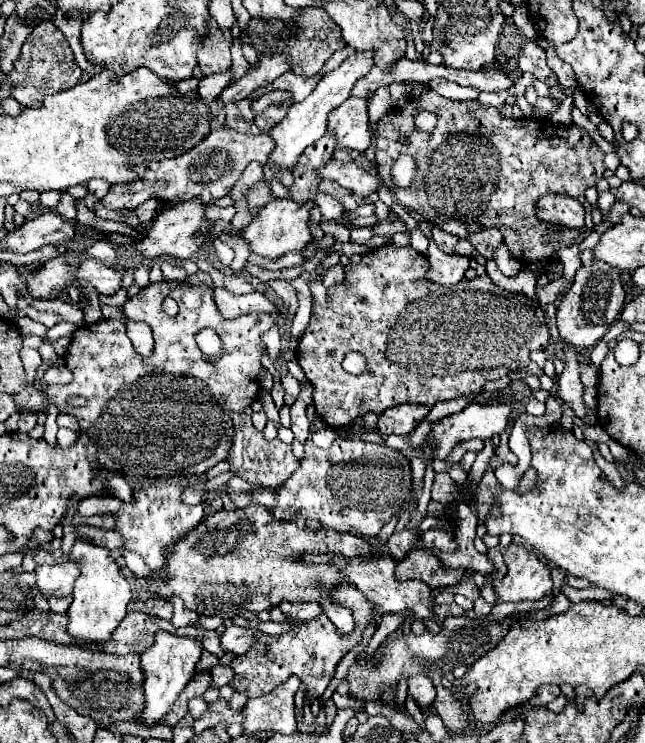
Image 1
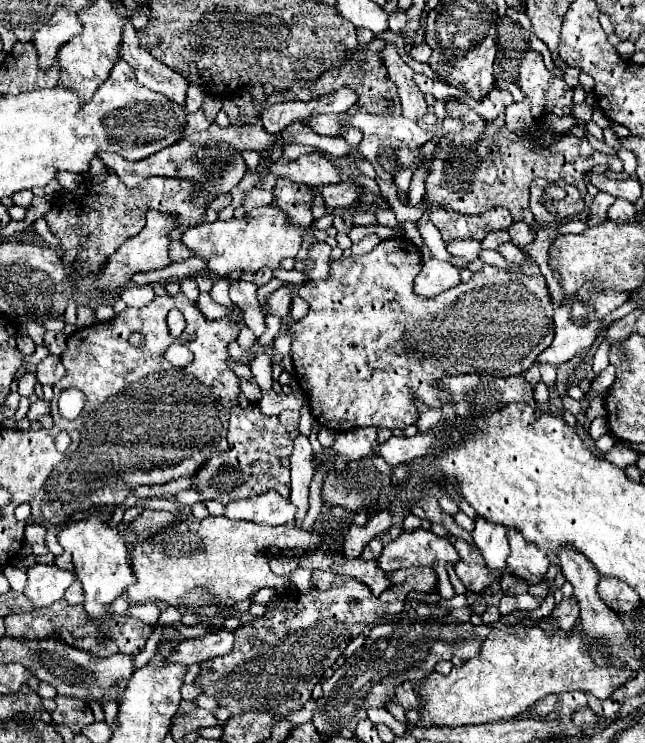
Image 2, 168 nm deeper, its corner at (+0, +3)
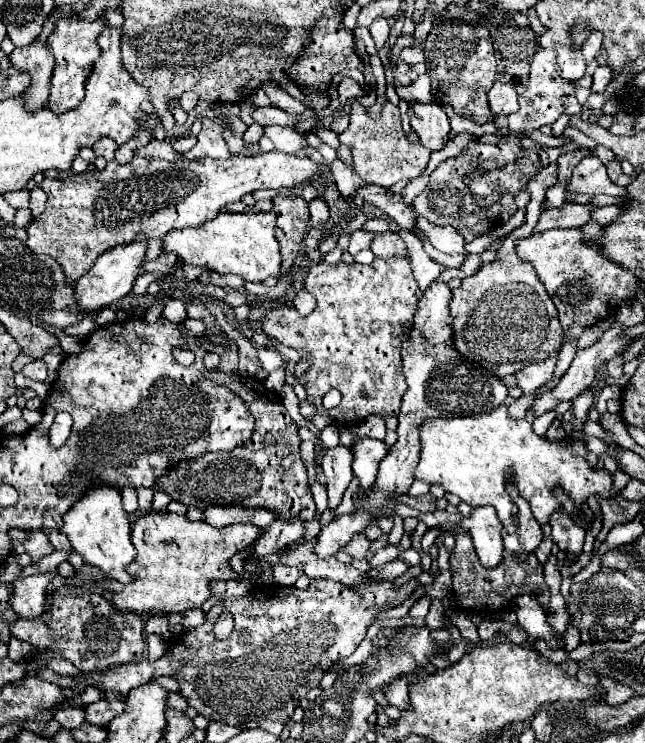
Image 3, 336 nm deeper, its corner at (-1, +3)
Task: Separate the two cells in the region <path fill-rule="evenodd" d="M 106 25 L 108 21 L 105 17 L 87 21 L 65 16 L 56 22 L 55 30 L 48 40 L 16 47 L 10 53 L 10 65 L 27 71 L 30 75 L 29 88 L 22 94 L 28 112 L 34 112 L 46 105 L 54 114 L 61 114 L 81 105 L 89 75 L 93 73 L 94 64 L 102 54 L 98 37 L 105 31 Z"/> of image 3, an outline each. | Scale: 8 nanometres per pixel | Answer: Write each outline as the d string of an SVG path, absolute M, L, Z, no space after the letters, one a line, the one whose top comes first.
M65 16L56 22L55 30L48 39L48 45L50 52L54 55L55 64L53 77L51 77L49 99L46 105L51 108L54 114L68 112L81 105L83 97L85 97L89 75L93 73L94 64L102 54L98 37L101 32L105 31L106 25L108 25L108 21L105 17L87 21L82 18Z
M48 40L34 41L28 46L16 47L10 53L10 65L27 71L30 75L29 88L22 94L28 112L34 112L47 105L54 64L55 59L50 52Z

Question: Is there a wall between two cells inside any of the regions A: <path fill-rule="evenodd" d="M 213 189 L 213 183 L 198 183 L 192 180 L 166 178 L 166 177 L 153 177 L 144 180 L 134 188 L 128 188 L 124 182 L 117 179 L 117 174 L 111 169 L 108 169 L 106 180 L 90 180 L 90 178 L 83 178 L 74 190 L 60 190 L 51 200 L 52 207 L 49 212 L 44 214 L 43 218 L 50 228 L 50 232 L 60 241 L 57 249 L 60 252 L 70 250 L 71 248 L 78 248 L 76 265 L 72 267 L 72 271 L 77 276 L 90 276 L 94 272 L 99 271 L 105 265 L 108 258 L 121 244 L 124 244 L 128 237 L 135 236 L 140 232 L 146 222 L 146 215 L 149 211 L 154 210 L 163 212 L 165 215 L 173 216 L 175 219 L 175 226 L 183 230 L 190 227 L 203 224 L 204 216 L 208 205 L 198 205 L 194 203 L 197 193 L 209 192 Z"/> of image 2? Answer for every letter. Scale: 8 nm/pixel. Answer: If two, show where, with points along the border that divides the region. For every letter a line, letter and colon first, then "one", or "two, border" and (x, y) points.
A: one

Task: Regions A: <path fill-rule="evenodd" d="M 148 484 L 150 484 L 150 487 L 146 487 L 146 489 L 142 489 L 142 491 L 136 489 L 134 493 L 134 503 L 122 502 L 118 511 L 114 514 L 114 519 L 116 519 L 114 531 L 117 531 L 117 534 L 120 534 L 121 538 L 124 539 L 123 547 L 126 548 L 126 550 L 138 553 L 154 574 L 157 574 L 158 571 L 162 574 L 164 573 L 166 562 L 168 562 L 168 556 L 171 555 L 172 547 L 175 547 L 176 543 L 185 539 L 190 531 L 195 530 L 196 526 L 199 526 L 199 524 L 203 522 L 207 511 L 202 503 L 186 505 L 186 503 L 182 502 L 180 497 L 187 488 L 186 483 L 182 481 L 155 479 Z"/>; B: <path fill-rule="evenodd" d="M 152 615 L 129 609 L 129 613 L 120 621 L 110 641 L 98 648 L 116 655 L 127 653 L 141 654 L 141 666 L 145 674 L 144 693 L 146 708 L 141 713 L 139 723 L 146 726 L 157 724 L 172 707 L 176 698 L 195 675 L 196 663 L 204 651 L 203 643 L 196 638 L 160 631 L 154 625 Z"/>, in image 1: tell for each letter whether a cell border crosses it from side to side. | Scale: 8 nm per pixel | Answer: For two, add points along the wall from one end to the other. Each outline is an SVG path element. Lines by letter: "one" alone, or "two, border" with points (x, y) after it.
A: one
B: two, border (159, 631), (153, 636), (153, 641), (147, 648), (140, 653)

